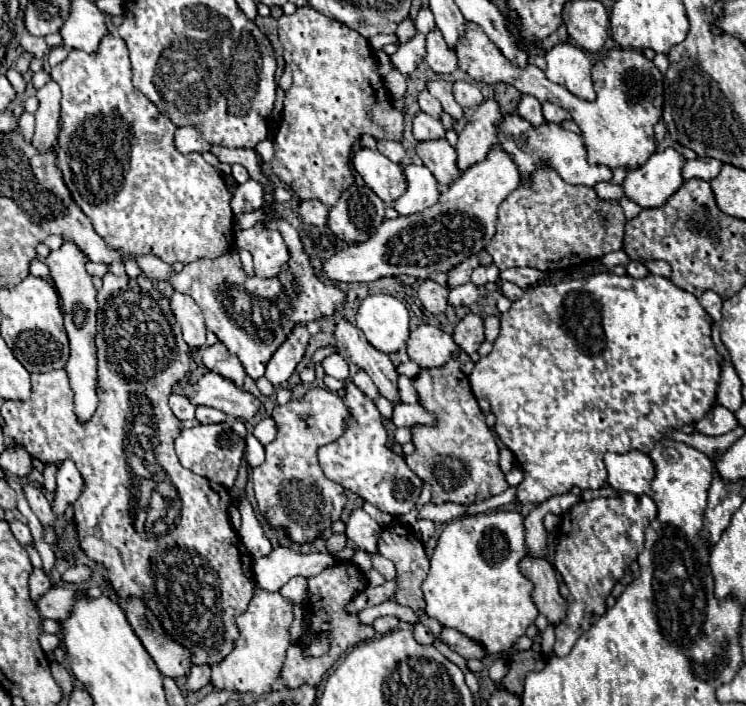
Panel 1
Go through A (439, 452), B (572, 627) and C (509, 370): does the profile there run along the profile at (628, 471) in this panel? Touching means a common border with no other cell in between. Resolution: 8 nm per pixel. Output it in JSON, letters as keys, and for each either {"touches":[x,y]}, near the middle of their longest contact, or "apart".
{"A":"apart","B":{"touches":[635,494]},"C":{"touches":[619,453]}}

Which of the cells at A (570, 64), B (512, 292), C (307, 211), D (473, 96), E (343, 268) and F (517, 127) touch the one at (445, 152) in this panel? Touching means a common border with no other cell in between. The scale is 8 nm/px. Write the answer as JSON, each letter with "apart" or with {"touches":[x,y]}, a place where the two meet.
{"A":"apart","B":"apart","C":"apart","D":"apart","E":{"touches":[452,181]},"F":"apart"}

